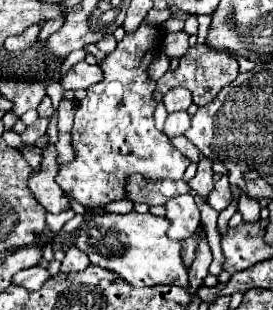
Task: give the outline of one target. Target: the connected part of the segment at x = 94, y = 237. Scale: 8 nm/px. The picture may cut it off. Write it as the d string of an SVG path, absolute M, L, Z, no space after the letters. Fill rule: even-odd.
M150 212L138 214L94 214L88 218L78 236L76 246L84 250L92 264L116 272L132 288L146 286L188 286L188 268L182 262L182 244L166 236L168 218L154 216Z

